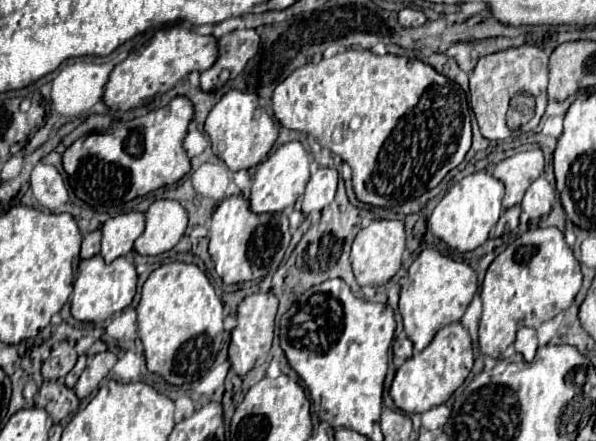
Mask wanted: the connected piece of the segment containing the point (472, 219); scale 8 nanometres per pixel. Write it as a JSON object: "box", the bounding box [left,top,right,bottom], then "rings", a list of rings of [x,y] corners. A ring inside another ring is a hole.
{"box":[429,171,503,253],"rings":[[[477,171],[473,175],[467,175],[459,183],[455,183],[443,199],[437,203],[429,217],[429,227],[435,237],[443,239],[451,249],[457,249],[461,253],[473,251],[475,247],[483,245],[489,237],[491,227],[497,223],[501,215],[501,201],[503,201],[503,183],[489,175],[487,171]]]}

